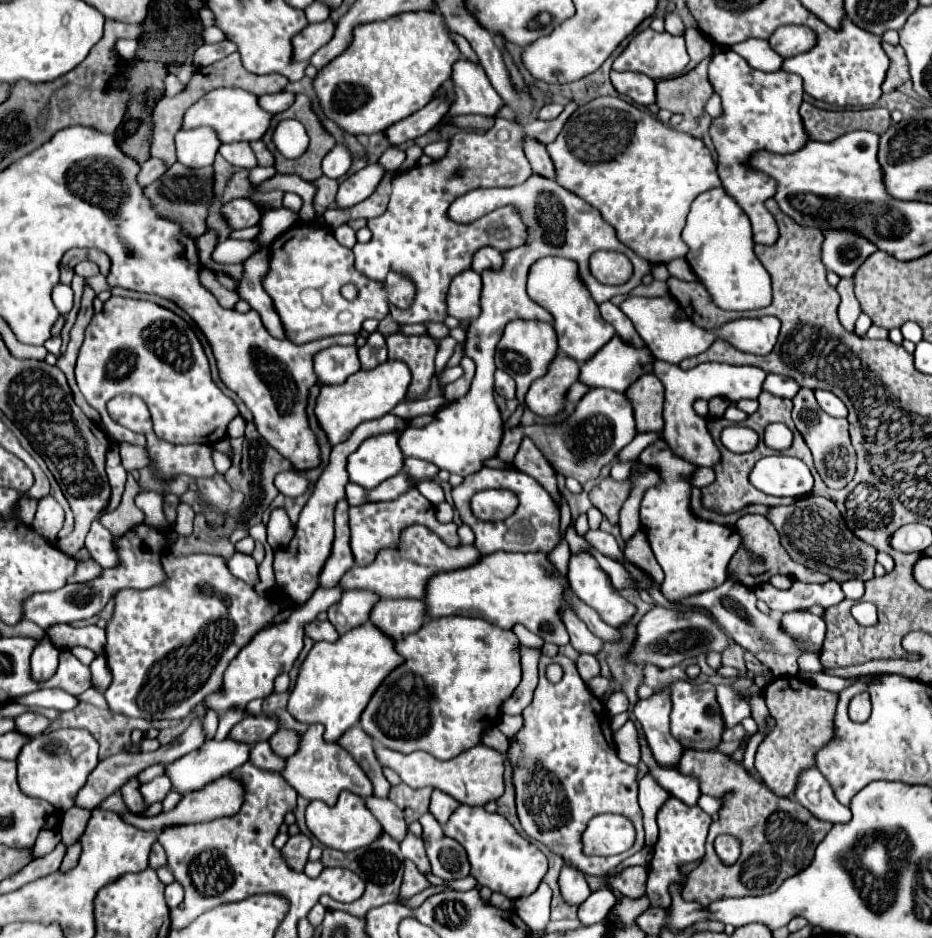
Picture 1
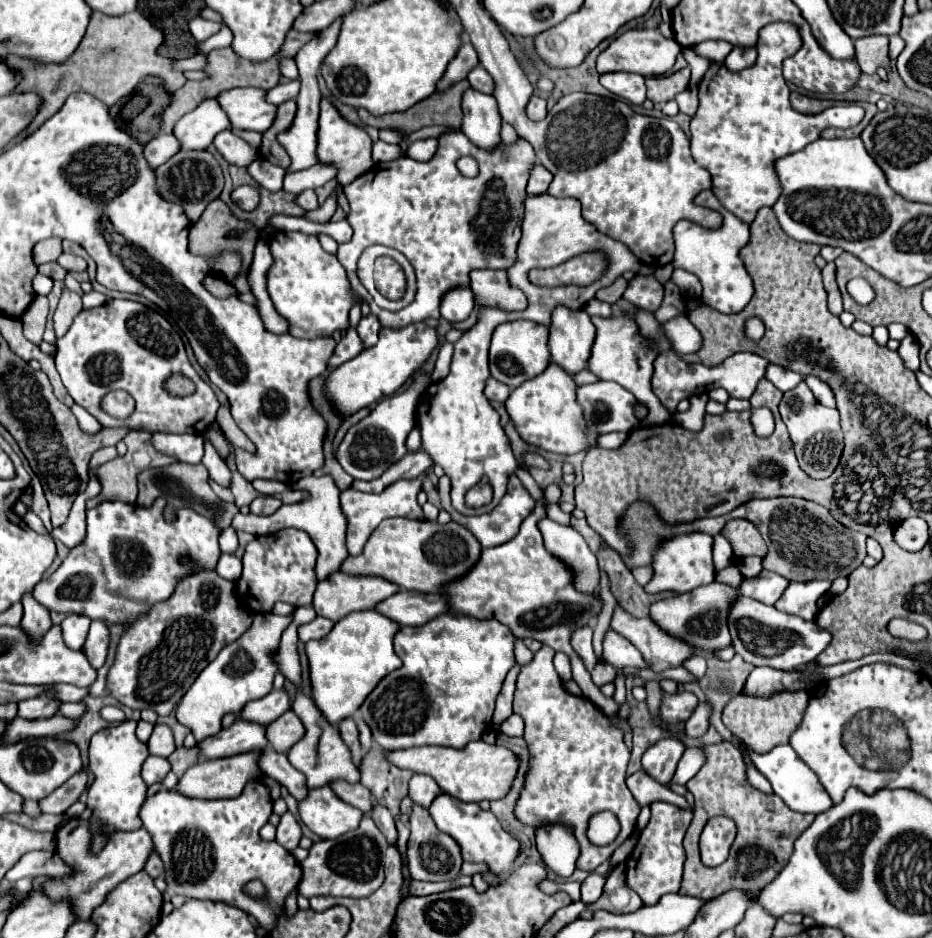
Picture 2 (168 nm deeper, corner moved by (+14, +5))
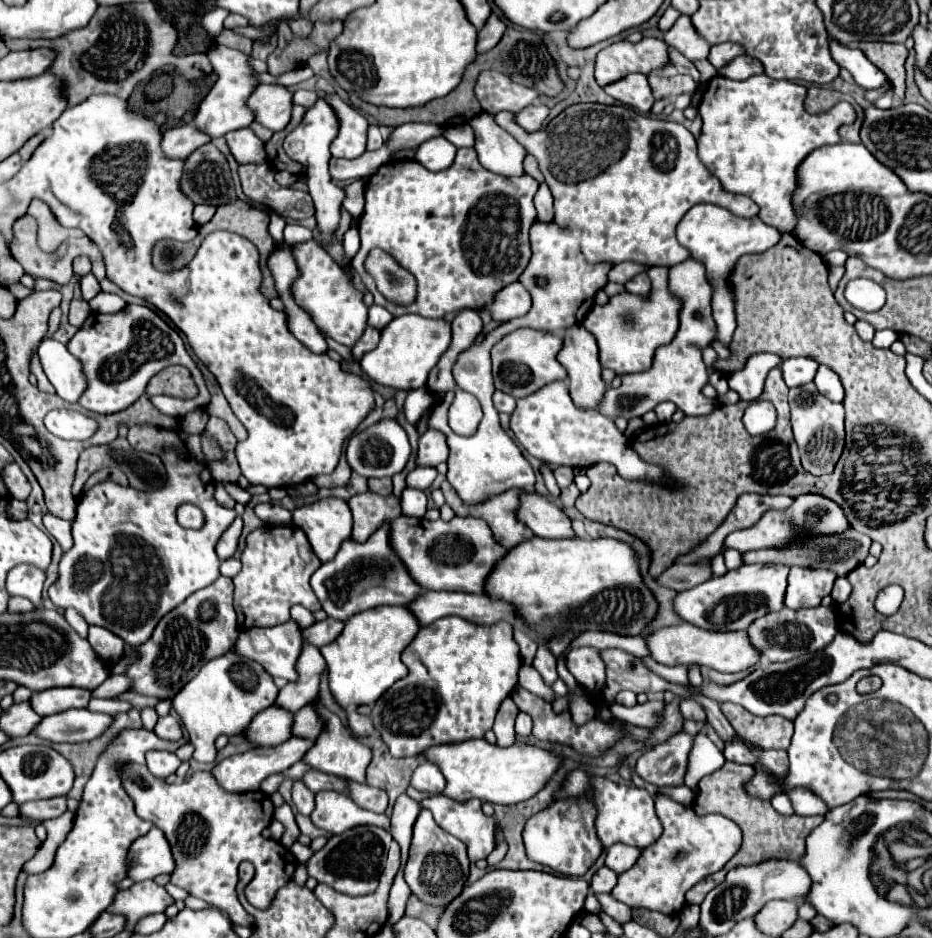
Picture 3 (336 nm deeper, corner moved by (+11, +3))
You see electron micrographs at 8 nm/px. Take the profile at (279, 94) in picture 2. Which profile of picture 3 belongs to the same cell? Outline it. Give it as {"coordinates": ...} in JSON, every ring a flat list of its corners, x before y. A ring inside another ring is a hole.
{"coordinates":[[297,89,297,91,293,93,293,103,297,103,297,105,303,105,303,107,311,107,315,101,317,101,317,93,313,93,313,91]]}

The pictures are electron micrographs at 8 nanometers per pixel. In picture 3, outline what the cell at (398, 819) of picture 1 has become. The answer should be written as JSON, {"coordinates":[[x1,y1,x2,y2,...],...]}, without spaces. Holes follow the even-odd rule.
{"coordinates":[[313,769,303,775,303,783,313,793,319,793,319,791,325,791,325,789,347,793,347,781,345,779,335,777,335,775,327,775,327,773,321,773,321,771,313,771]]}

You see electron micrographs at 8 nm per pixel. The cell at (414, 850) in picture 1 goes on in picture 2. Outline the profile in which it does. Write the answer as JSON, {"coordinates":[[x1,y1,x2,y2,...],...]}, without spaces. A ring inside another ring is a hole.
{"coordinates":[[374,803,374,809,372,809,370,817,372,817,374,823,378,825,378,829,386,835,388,843,394,845,396,839,398,839,398,833,396,833,396,827,394,827,394,817,392,817,392,813,388,813,388,809,386,809,384,805]]}

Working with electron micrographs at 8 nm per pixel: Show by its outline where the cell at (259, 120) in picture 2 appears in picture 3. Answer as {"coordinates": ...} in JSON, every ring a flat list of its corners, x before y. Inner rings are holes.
{"coordinates":[[257,85,251,97,247,99,247,107,255,115,255,121,271,131,281,131,291,119,291,91,283,85]]}

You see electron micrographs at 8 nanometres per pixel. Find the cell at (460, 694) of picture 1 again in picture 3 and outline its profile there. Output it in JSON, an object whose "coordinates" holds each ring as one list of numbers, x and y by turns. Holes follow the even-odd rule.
{"coordinates":[[443,617,429,627,421,627,413,643,401,653,401,659,407,665,409,675,399,679,371,711,371,721,393,757,415,757,427,747,439,743,481,739,493,727,501,701,517,685,517,671,521,667,519,645,513,639,511,623,499,621,495,625,475,625,461,617]]}

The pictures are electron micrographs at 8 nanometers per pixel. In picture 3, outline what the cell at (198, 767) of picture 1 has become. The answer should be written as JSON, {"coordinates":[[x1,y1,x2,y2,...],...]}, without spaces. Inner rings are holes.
{"coordinates":[[267,707,263,713,255,715,255,719,243,731,243,737,255,747,275,747,291,737,293,715,279,709]]}

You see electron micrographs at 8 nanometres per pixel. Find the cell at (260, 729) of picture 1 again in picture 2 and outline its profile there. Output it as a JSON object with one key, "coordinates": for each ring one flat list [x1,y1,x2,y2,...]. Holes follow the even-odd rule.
{"coordinates":[[272,689,266,697,250,701,240,717,250,721,260,721,262,725,270,725,282,713,290,709,290,695,284,689]]}

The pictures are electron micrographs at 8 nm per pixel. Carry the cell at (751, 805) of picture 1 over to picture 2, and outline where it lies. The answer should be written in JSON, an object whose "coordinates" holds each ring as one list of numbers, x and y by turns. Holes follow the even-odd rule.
{"coordinates":[[716,743,704,747,706,765,696,773,694,779,688,781,688,789,694,793,694,819,688,827,684,849,686,849,686,865,684,865,684,881,680,887,680,895,690,895,698,899,712,899,732,887,738,889,764,889,774,877,784,869,792,855,792,845,800,837,800,833,810,827,814,815,804,815,790,811,780,797,766,795,754,789,746,777,746,765,740,749,734,743],[712,815,726,815,736,821,738,835,734,847,730,849,730,857,718,867,706,867,698,855,698,835,704,823]]}

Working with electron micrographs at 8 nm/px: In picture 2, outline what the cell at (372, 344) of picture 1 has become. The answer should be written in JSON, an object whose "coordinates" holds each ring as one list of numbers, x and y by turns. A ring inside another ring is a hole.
{"coordinates":[[370,313,370,315,362,317,356,329,358,329,358,333,360,333,360,337,362,337,362,341,364,341,366,347,376,345,376,341,378,341,378,331,380,331,380,321,376,319,376,315]]}

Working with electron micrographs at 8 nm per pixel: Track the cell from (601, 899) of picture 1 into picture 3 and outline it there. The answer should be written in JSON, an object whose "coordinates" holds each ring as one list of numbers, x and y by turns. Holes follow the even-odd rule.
{"coordinates":[[601,867,595,871,593,879,591,879,591,891,597,893,611,893,613,887,617,883,617,873,611,871,609,867]]}

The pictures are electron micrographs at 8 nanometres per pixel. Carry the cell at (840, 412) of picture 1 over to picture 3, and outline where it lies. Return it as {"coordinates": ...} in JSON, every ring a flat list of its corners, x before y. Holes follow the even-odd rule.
{"coordinates":[[821,365,817,369,817,375,815,375,815,385,819,387,819,391,823,391,823,395,827,395,831,401,835,403,841,403,843,401,843,387,841,387,841,381,839,377,825,365]]}

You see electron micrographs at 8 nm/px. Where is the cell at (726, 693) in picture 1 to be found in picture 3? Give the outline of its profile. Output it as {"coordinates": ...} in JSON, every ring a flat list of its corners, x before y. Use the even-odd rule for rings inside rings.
{"coordinates":[[679,731,665,743,649,747,637,761,637,773,653,785,683,785,687,755,693,747,693,735]]}

